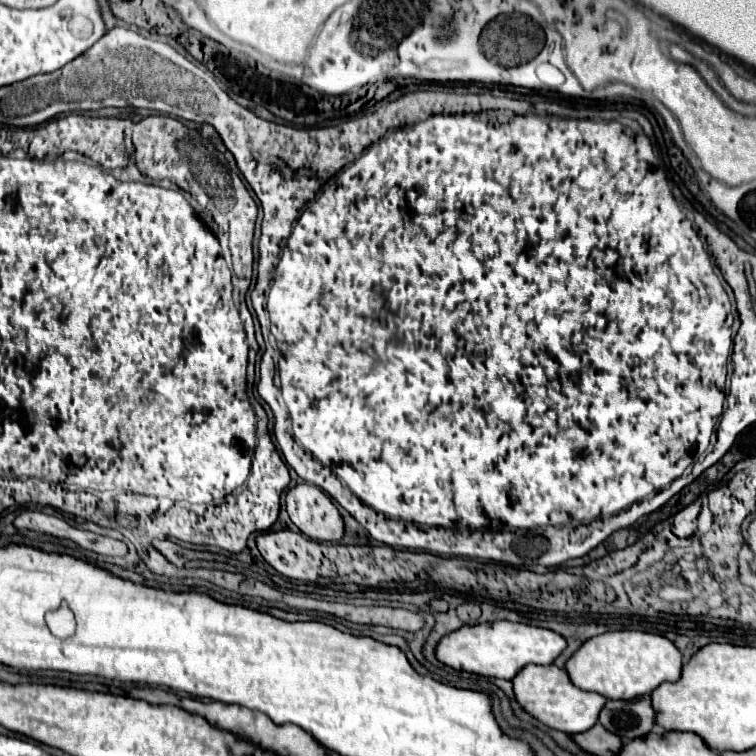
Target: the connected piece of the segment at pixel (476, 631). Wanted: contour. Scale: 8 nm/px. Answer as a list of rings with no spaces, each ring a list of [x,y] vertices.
[[[501,620],[501,622],[463,626],[461,630],[447,634],[437,646],[437,658],[455,670],[513,680],[517,672],[527,664],[541,664],[541,666],[553,664],[555,658],[565,648],[567,648],[567,640],[553,630]]]

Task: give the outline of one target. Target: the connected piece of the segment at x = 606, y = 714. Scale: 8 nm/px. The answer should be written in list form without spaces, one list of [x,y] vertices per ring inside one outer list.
[[[651,696],[637,698],[633,702],[609,700],[605,704],[605,710],[601,710],[599,724],[621,736],[623,742],[649,734],[655,726],[655,710],[651,706]]]

